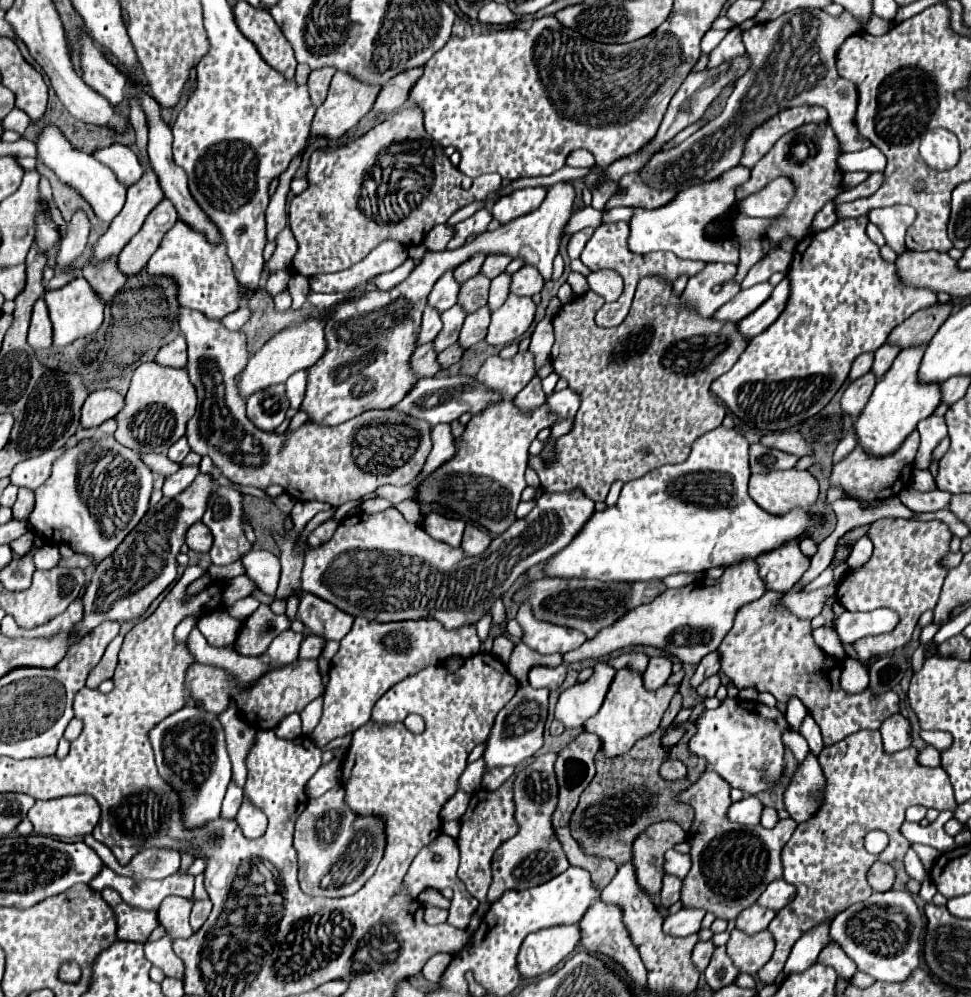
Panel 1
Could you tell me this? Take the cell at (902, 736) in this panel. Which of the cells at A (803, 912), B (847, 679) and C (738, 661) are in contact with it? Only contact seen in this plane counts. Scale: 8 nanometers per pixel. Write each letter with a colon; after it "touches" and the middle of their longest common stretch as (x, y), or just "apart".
A: touches (885, 750)
B: apart
C: touches (887, 718)

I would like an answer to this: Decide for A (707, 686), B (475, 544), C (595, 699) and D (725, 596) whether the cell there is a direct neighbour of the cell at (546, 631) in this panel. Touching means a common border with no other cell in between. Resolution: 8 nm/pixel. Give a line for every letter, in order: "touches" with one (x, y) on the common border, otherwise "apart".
A: apart
B: apart
C: apart
D: touches (575, 648)

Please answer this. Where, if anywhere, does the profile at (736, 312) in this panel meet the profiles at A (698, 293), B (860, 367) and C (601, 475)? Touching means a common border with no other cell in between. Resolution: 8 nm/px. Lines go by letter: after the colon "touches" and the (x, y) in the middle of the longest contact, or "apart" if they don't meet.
A: touches (726, 302)
B: apart
C: touches (723, 321)

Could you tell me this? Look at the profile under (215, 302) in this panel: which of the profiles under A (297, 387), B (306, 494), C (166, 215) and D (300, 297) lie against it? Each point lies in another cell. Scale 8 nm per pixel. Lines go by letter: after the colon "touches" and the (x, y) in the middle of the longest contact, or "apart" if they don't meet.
A: apart
B: touches (201, 312)
C: touches (160, 243)
D: apart

